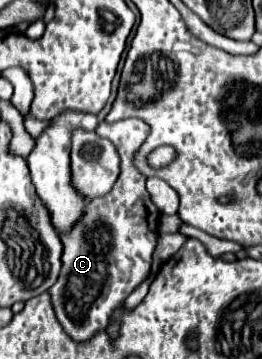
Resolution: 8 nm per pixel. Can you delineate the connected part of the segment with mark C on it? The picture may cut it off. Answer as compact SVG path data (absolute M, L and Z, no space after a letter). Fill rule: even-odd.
M122 119L116 123L102 121L96 133L114 143L122 171L112 191L88 201L84 215L68 233L60 235L64 245L62 269L48 291L56 319L76 341L86 341L96 331L104 329L114 309L124 303L140 281L146 279L158 241L160 211L146 191L146 179L132 165L132 157L150 135L150 127L142 119Z

